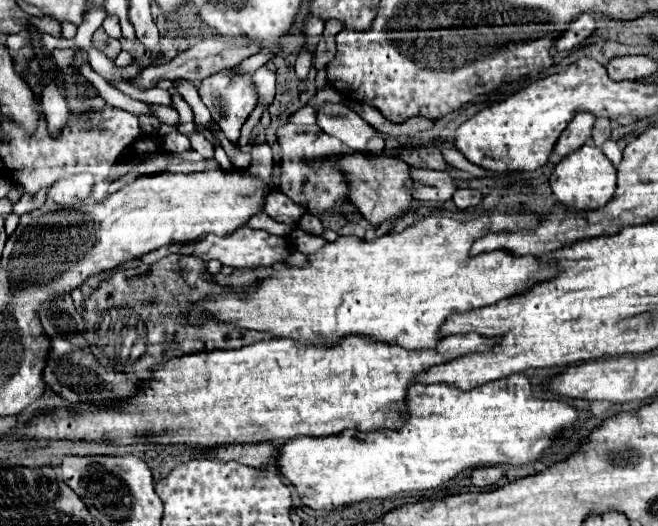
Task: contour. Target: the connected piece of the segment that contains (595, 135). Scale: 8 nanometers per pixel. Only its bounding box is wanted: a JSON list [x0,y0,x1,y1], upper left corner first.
[592,117,612,147]

